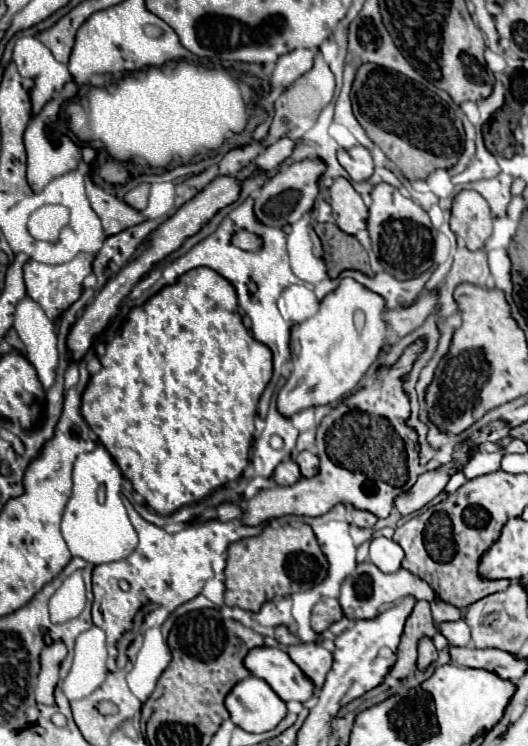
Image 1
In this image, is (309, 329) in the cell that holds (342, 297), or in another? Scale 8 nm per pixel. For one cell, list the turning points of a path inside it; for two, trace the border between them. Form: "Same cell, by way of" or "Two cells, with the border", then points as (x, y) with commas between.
Same cell, by way of (328, 316)

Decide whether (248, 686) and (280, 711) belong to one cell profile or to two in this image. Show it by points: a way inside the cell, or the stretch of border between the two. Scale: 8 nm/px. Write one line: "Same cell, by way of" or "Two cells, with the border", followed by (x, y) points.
Same cell, by way of (272, 711)

